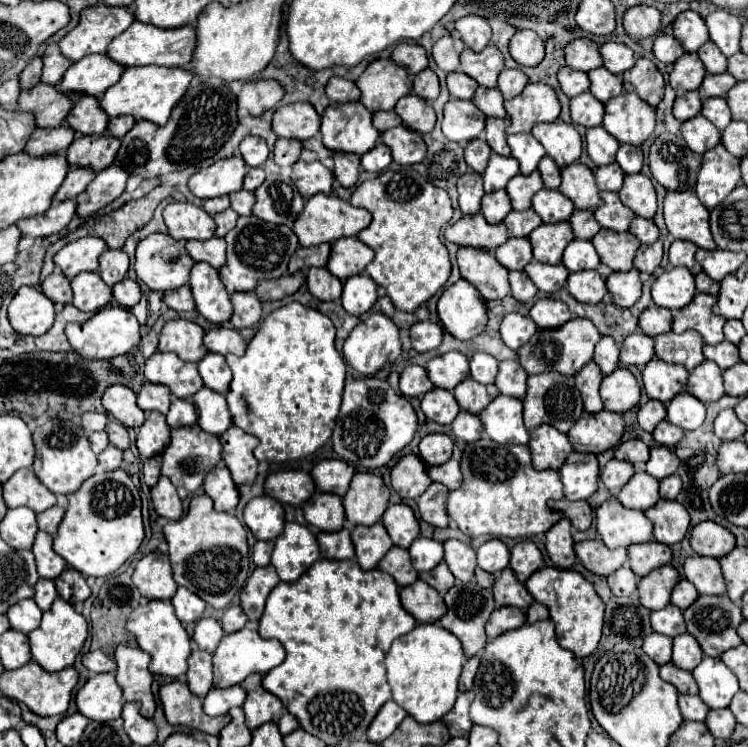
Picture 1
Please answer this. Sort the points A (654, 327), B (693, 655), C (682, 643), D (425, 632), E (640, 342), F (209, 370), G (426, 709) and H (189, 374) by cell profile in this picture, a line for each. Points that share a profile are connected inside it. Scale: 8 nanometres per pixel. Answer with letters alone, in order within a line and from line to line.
A
B C
D G
E
F
H

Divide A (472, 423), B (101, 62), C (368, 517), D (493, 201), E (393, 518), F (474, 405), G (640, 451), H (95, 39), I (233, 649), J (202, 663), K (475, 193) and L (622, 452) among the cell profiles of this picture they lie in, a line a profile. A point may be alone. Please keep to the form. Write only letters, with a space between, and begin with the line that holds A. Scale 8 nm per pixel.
A
B
C
D
E
F
G L
H
I
J
K

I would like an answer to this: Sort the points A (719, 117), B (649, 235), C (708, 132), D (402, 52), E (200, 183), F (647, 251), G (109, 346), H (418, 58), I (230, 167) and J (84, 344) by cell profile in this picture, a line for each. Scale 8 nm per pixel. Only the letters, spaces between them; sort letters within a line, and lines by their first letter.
A
B
C
D H
E I
F
G J

